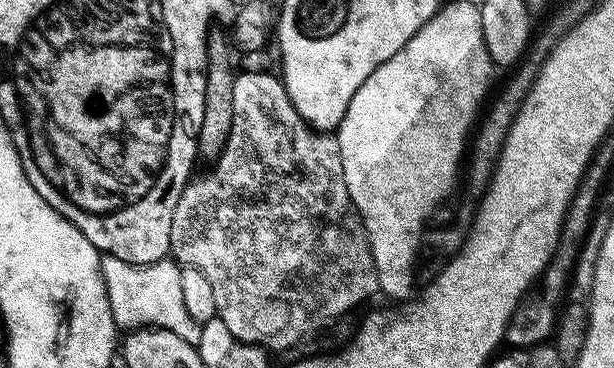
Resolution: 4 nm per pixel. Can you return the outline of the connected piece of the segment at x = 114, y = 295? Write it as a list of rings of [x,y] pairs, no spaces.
[[[102,257],[102,278],[108,291],[114,324],[119,330],[130,331],[132,313],[188,313],[184,307],[184,291],[180,291],[182,269],[177,261],[163,259],[151,265],[124,263],[124,259]]]

